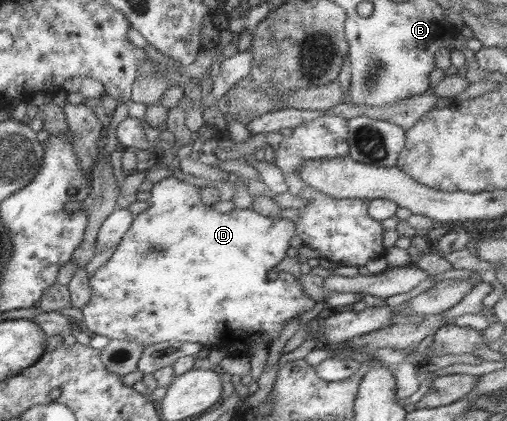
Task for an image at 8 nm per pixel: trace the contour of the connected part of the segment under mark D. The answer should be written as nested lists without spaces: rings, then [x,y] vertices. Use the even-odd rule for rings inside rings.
[[[177,174],[169,175],[153,183],[146,202],[147,208],[132,217],[121,240],[115,245],[115,249],[106,263],[99,266],[93,272],[93,275],[88,278],[90,297],[89,301],[80,310],[83,315],[83,326],[87,328],[89,335],[100,334],[109,340],[129,341],[141,345],[141,347],[171,340],[191,342],[201,344],[203,348],[207,349],[223,348],[227,357],[245,356],[249,358],[249,353],[251,353],[251,349],[253,349],[253,345],[259,340],[259,337],[267,337],[265,345],[269,347],[291,318],[309,312],[317,303],[303,290],[300,280],[295,279],[291,274],[278,271],[276,274],[269,276],[269,272],[283,260],[283,257],[286,256],[285,250],[290,247],[290,238],[295,235],[293,221],[285,218],[263,216],[251,208],[233,208],[227,213],[217,213],[213,211],[211,205],[201,202],[199,186],[181,181]]]

